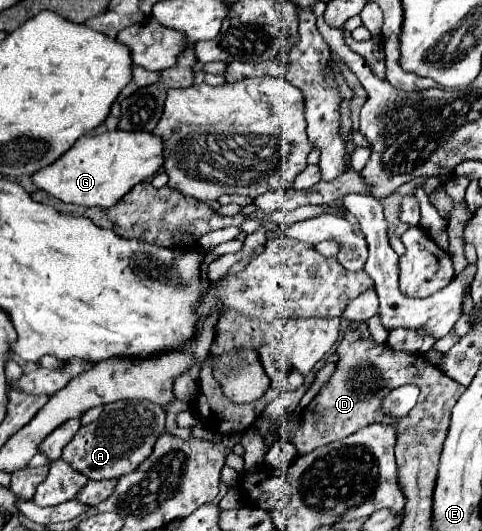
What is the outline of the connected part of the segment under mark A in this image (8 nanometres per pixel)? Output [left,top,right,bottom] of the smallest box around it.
[63,399,165,479]

